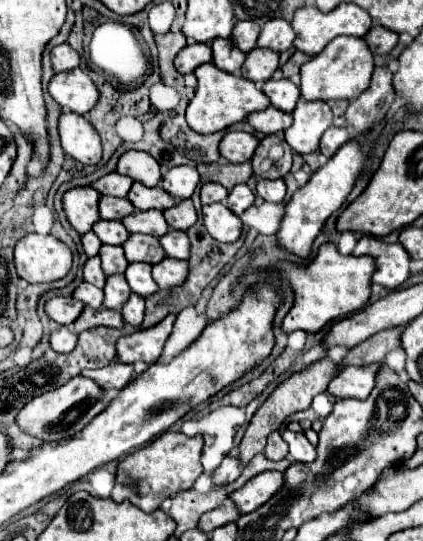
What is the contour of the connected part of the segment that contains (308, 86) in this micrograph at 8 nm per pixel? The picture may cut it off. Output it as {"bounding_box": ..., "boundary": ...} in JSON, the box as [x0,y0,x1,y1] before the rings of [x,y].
{"bounding_box":[300,36,374,102],"boundary":[[[338,36],[336,40],[332,40],[332,44],[328,44],[328,48],[324,48],[324,52],[320,52],[320,56],[314,56],[306,64],[302,64],[300,68],[302,98],[308,102],[316,102],[316,100],[328,102],[328,100],[342,100],[342,98],[354,100],[368,88],[372,68],[374,68],[374,58],[368,46],[364,44],[364,40],[356,36]]]}

